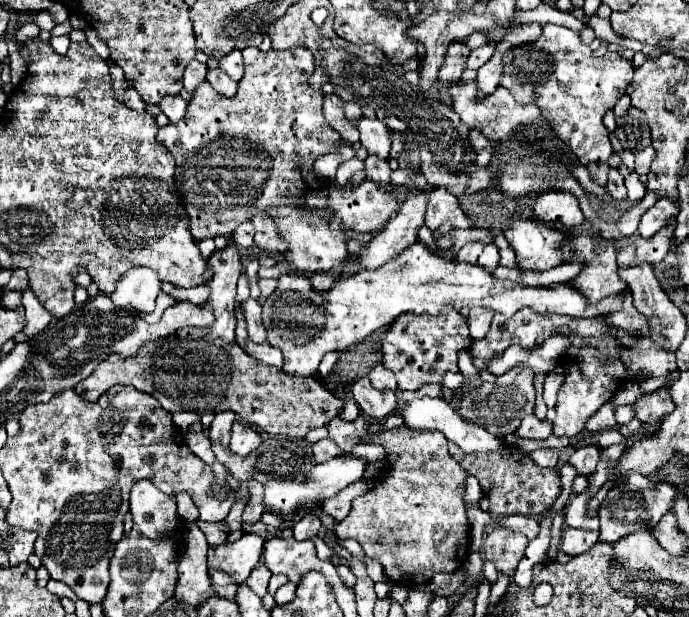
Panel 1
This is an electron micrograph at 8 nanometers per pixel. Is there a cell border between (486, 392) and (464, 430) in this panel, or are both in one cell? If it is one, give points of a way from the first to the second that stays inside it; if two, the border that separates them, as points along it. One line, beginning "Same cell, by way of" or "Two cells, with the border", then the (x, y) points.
Two cells, with the border (453, 403), (455, 410), (464, 419), (472, 421), (472, 423), (482, 424), (482, 427), (485, 427), (490, 433), (493, 433), (494, 435), (498, 436)

